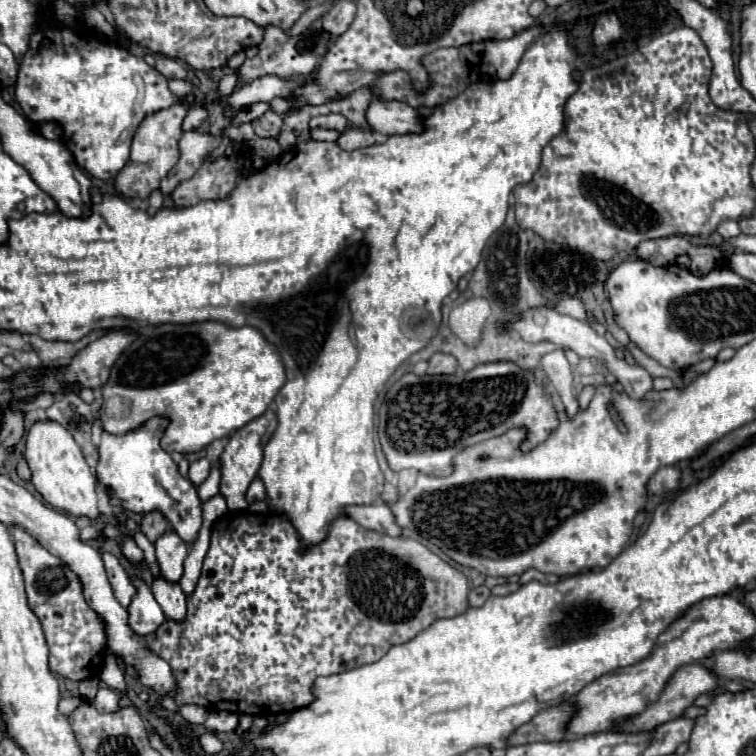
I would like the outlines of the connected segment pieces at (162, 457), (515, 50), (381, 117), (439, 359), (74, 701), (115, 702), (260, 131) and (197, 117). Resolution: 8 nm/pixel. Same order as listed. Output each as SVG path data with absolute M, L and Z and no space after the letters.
M153 417L143 427L125 435L103 433L95 471L97 487L109 497L111 505L121 505L125 511L149 513L159 509L169 519L173 531L185 543L193 543L201 529L201 501L195 485L179 475L175 461L159 445L165 425L165 419Z
M525 29L505 41L485 41L481 71L491 79L509 79L533 39L535 29Z
M375 101L367 109L367 121L373 131L383 135L405 135L421 133L425 119L403 101Z
M435 353L429 359L427 373L429 375L441 375L441 373L455 373L455 369L457 369L457 359L455 357L445 355L445 353Z
M64 697L59 701L58 709L60 713L69 715L81 706L81 703L83 703L83 700L80 697Z
M99 689L91 703L99 713L111 713L111 711L119 711L121 709L119 701L121 701L119 691L115 691L115 689Z
M268 111L251 122L252 127L256 130L256 135L261 138L276 138L282 123L283 118L273 111Z
M195 105L189 113L187 113L187 117L185 117L185 121L183 121L183 131L189 131L189 129L195 129L195 127L199 127L205 119L207 119L208 111L205 105Z

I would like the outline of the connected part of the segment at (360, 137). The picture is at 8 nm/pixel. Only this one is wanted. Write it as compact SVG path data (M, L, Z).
M351 127L347 129L345 133L341 133L341 137L337 139L337 145L345 151L353 151L353 149L359 149L359 147L369 147L373 145L375 139L373 139L373 133L371 131L363 131L363 129L357 129L357 127Z

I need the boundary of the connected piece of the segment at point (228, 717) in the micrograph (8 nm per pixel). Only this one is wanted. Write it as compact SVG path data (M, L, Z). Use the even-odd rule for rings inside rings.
M213 711L209 713L204 726L213 733L234 731L238 725L238 715L227 711Z

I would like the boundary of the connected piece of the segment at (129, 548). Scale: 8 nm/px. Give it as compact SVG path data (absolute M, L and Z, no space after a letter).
M127 537L123 543L123 555L129 561L141 561L143 559L143 551L137 547L137 543L133 541L133 537Z

